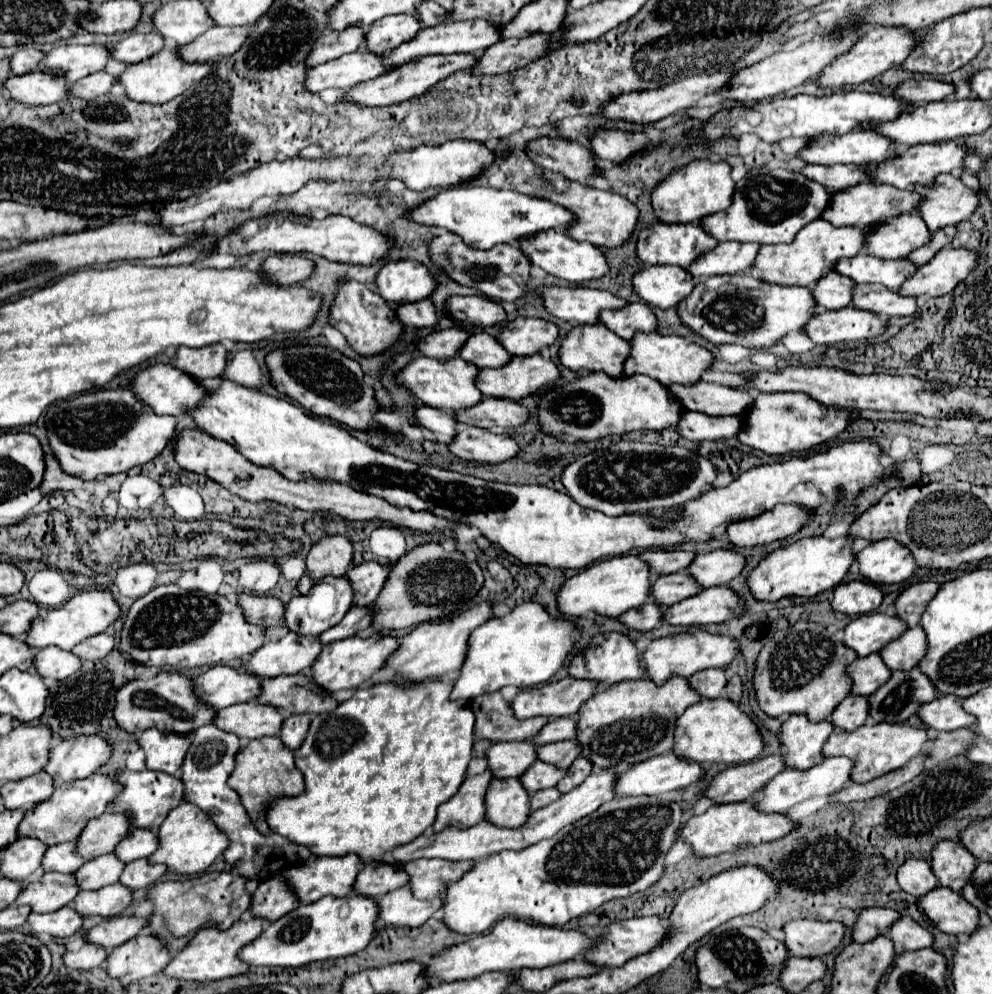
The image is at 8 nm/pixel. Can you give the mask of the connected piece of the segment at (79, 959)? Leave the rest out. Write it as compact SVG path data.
M86 942L78 952L66 952L64 954L64 964L68 968L76 968L76 970L92 970L98 968L106 962L106 950L100 944L94 942Z

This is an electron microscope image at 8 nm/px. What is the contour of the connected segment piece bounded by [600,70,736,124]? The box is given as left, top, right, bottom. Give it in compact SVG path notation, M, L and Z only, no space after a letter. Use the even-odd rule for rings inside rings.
M716 72L716 74L700 74L700 76L692 76L692 78L684 78L684 80L678 80L670 86L664 86L664 88L654 88L654 90L648 90L648 92L630 92L630 94L624 94L624 96L618 96L614 98L612 102L604 104L600 108L600 114L608 120L630 120L630 122L640 122L640 124L646 124L646 122L656 122L664 116L670 116L670 114L676 114L680 110L688 110L692 108L700 98L708 96L708 94L714 94L718 90L722 90L728 80L736 74L734 72Z

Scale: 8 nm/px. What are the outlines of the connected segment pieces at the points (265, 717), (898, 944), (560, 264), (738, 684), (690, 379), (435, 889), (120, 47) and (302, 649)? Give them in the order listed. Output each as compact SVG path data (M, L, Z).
M240 702L218 710L214 724L226 732L234 732L242 740L276 736L286 714L272 704Z
M900 916L886 932L886 936L894 942L894 952L902 954L908 950L920 950L932 946L932 934L924 930L910 916Z
M560 230L536 232L532 236L524 236L524 238L520 238L518 248L524 252L524 256L528 256L530 264L540 266L548 274L552 274L556 278L562 278L562 280L568 280L572 284L592 280L592 278L600 278L608 270L604 254L598 246L588 244L588 242L576 242Z
M732 676L728 680L724 696L730 698L730 700L734 700L734 702L740 702L740 698L742 698L742 678L740 676Z
M636 332L634 338L630 340L630 356L628 360L624 362L624 374L646 374L654 380L658 380L660 384L668 386L668 384L694 384L700 374L710 368L712 364L712 354L694 344L694 342L688 342L686 338L682 336L662 336L658 332Z
M414 860L402 868L410 874L410 886L416 898L428 900L444 894L448 884L458 882L476 862L448 862L448 860Z
M158 32L130 34L126 40L118 42L112 48L112 58L128 62L128 64L136 64L146 60L148 56L154 56L162 48L164 48L164 38L160 38Z
M288 632L278 642L268 642L252 654L244 668L262 678L280 674L308 672L322 652L322 642L312 636L298 636Z

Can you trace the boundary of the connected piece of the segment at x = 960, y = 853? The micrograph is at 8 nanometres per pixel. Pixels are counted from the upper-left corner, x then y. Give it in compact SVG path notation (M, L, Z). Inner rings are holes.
M940 842L932 850L930 866L942 886L960 892L976 868L976 858L958 842Z

